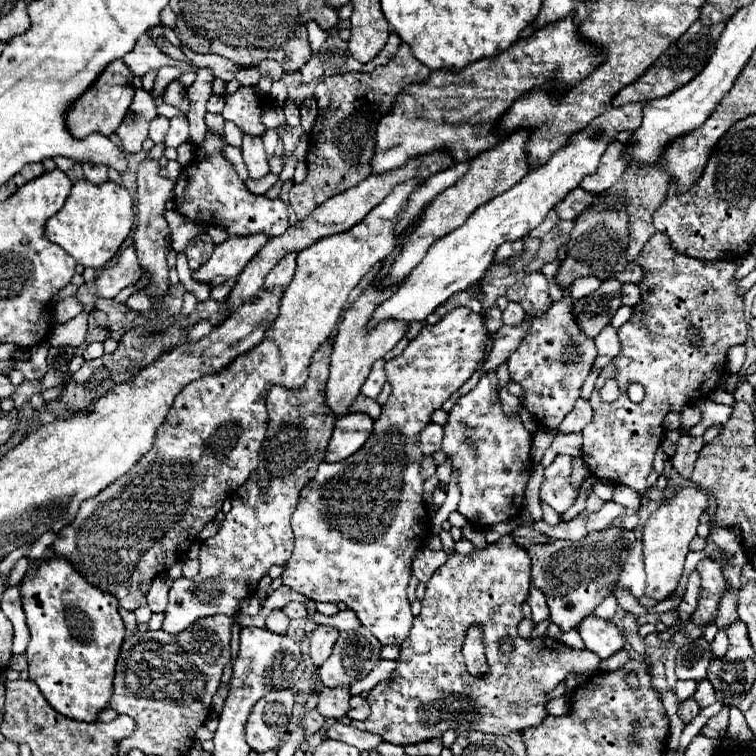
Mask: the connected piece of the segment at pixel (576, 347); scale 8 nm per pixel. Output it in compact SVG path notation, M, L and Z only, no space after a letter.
M566 295L558 303L554 303L542 319L528 317L522 305L516 301L510 301L502 313L502 321L506 325L516 327L524 321L530 323L528 333L522 337L518 349L508 359L508 371L512 381L524 387L526 395L522 405L536 415L542 429L556 427L566 417L566 413L574 409L574 403L580 397L580 387L588 377L588 369L592 367L592 357L596 357L596 347L592 345L592 339L580 333L570 307L572 299L570 295Z

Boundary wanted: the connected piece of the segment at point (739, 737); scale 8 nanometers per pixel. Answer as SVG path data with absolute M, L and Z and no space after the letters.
M730 707L730 725L728 725L726 735L736 741L752 741L752 733L746 725L744 713L738 707Z

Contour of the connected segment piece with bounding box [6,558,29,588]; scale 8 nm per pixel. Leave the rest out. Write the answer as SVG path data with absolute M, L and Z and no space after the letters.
M21 558L17 561L8 575L7 588L18 584L24 577L29 560L27 558Z

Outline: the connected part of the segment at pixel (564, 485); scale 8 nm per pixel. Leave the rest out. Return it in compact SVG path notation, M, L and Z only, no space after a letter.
M558 455L554 463L544 469L540 501L550 505L558 513L564 513L578 497L576 489L572 489L570 485L570 463L570 455Z

